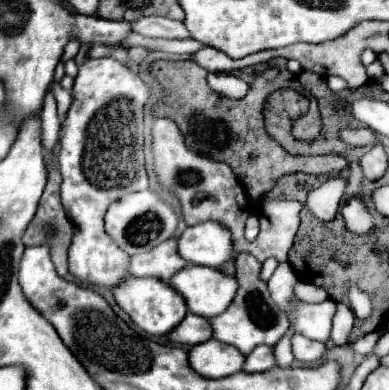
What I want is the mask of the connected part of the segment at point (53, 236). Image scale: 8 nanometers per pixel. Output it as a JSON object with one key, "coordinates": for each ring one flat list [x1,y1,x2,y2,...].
{"coordinates":[[53,161,49,165,49,177,47,177,43,197,39,201,35,217,31,219,23,235,23,243,25,245,47,245,57,273,65,277,67,275,67,249,71,245,73,225,61,207,59,185,61,185,61,175]]}

